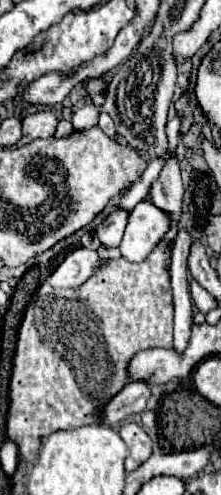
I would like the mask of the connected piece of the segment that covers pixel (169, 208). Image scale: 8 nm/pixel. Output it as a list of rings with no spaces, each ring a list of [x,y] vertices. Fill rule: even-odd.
[[[170,156],[164,170],[160,172],[158,180],[152,184],[152,200],[154,204],[168,214],[170,218],[170,230],[164,234],[164,242],[168,246],[168,252],[172,252],[174,238],[178,234],[178,224],[182,216],[182,176],[178,168],[176,156]]]

